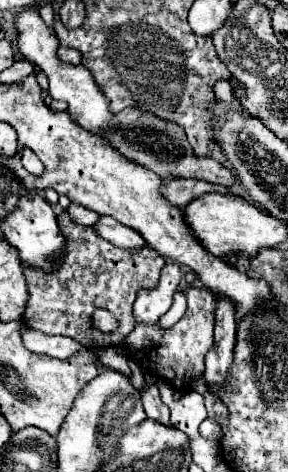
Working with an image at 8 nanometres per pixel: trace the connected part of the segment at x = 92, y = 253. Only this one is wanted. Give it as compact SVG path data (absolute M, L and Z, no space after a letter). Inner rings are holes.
M68 212L58 216L58 228L66 236L66 244L56 270L44 272L42 268L24 268L30 300L24 310L22 324L50 336L68 336L80 342L84 348L108 348L122 344L128 332L134 328L132 304L136 294L144 288L158 286L160 270L166 264L164 258L152 248L122 250L112 246L108 240L100 238L94 228L74 224ZM94 308L106 308L112 312L116 316L118 328L106 334L94 328Z

